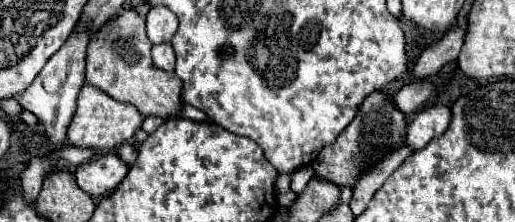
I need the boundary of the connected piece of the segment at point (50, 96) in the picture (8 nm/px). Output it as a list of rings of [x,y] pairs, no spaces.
[[[76,24],[72,34],[68,36],[68,40],[58,50],[58,54],[54,54],[50,58],[50,62],[46,62],[46,66],[40,70],[38,78],[24,90],[24,94],[20,98],[22,108],[32,112],[38,118],[38,122],[42,124],[44,138],[50,146],[50,152],[58,150],[66,142],[66,130],[68,130],[68,124],[72,122],[72,116],[76,110],[76,96],[78,96],[80,88],[84,86],[88,42],[90,42],[90,34],[86,32],[86,28]]]

